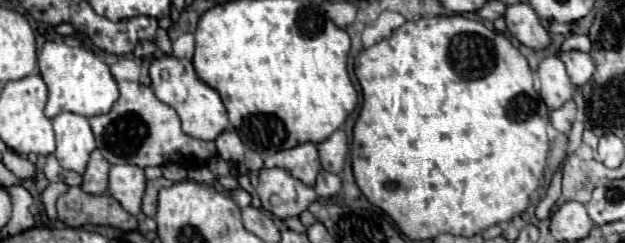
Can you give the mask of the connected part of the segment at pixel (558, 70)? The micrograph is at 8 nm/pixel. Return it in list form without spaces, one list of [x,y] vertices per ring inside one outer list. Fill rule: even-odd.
[[[546,56],[538,68],[540,78],[540,96],[544,98],[550,110],[562,108],[568,100],[574,98],[576,86],[570,82],[570,76],[556,56]]]

